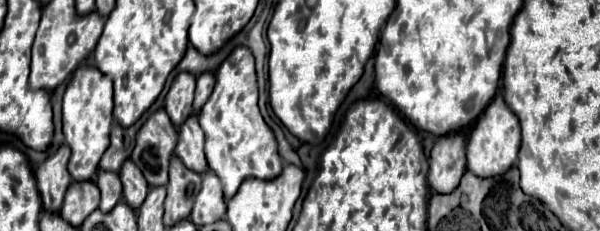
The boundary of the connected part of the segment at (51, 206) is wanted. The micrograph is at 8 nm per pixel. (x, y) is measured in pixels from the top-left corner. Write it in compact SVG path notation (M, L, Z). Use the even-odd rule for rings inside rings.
M60 145L54 155L50 155L44 163L40 163L34 171L38 181L38 191L46 211L60 211L68 185L72 183L72 175L66 165L70 159L70 147Z

